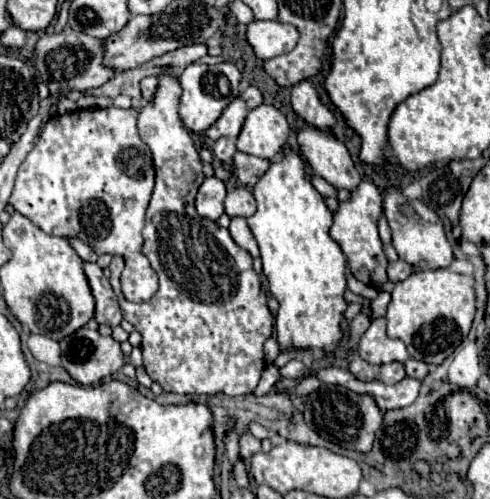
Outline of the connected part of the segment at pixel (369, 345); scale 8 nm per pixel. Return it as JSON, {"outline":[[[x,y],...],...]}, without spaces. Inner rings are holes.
{"outline":[[[386,317],[372,319],[370,327],[360,339],[358,353],[364,361],[374,365],[384,365],[394,361],[404,363],[410,357],[406,345],[400,339],[392,339],[386,335]]]}

